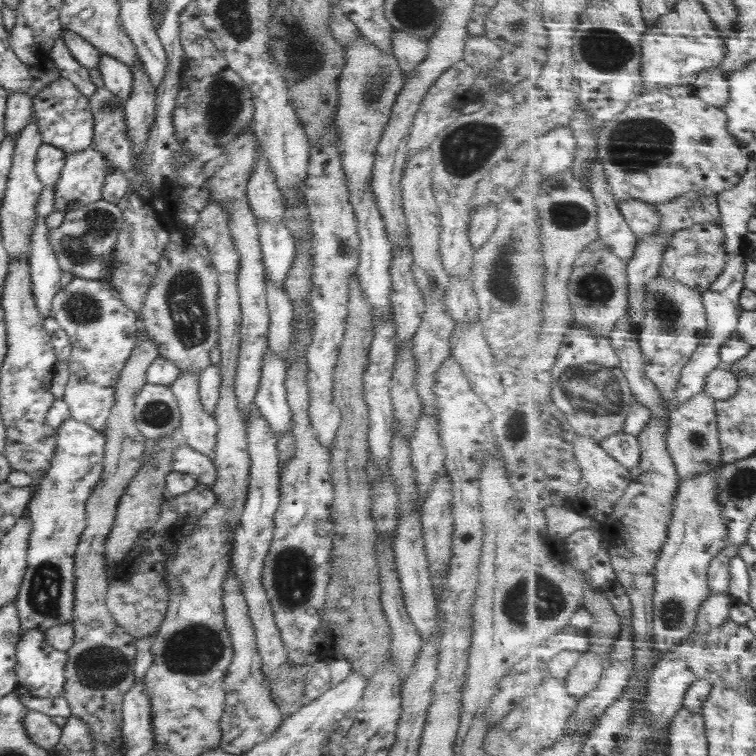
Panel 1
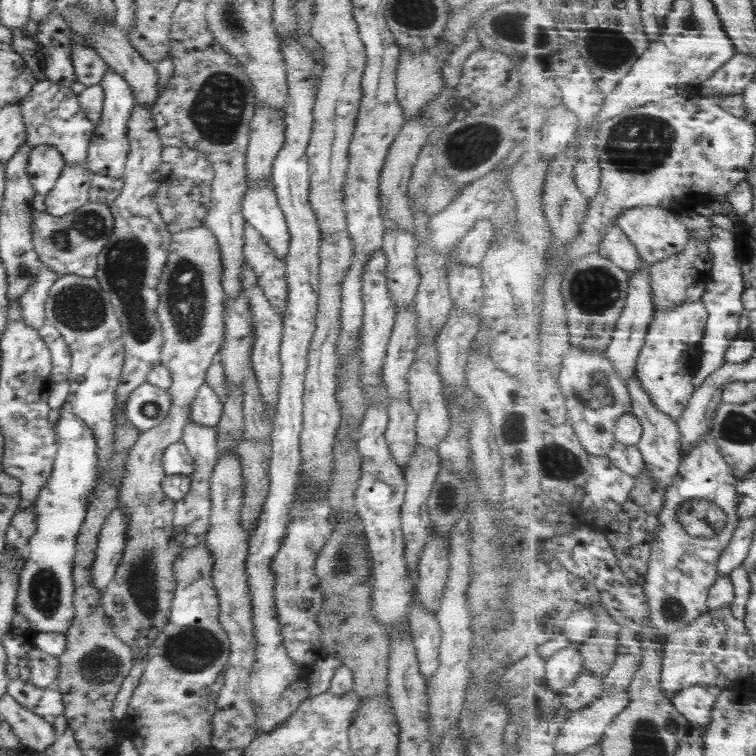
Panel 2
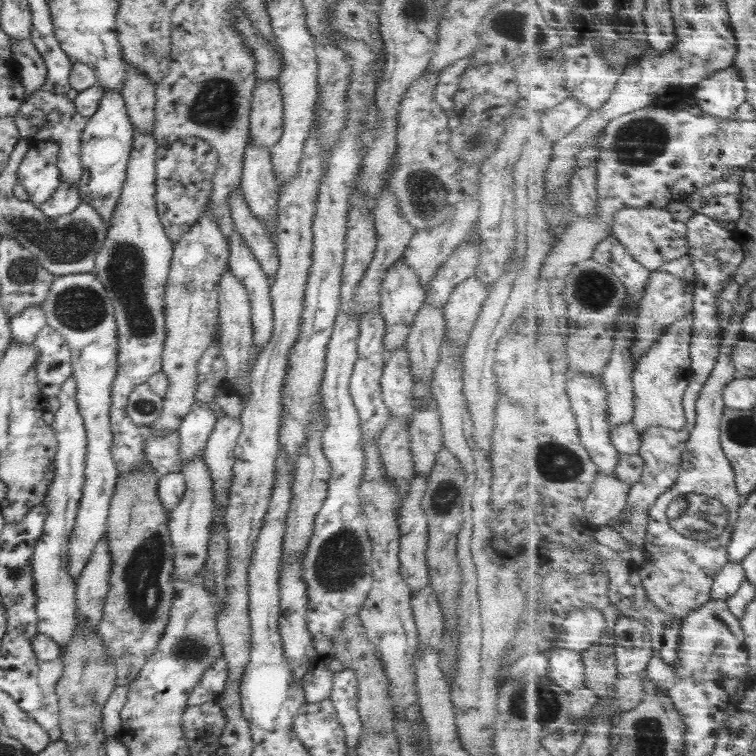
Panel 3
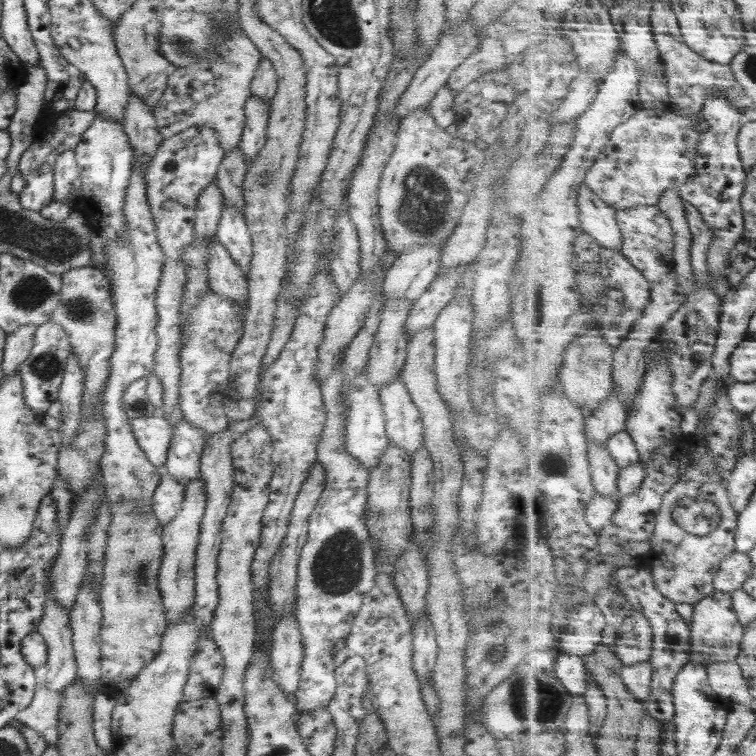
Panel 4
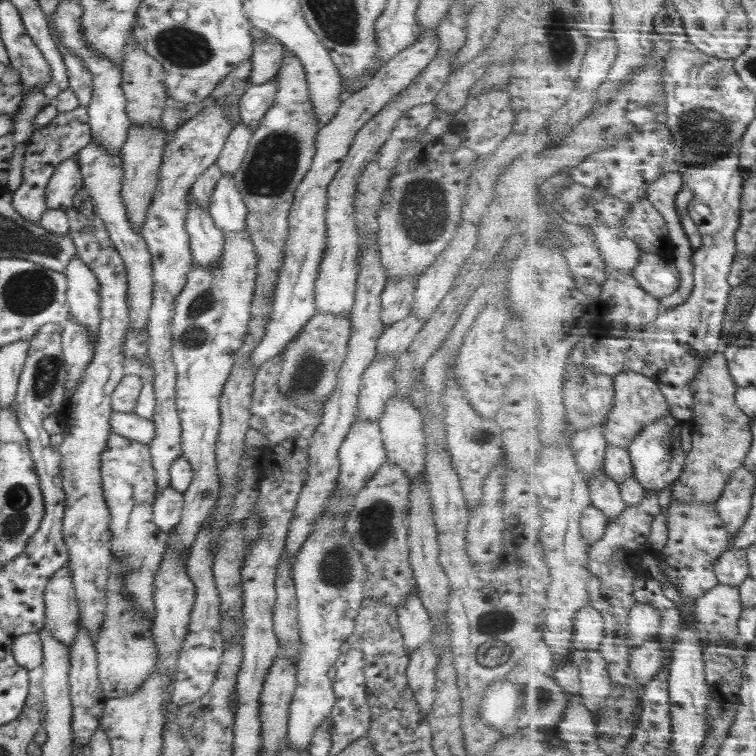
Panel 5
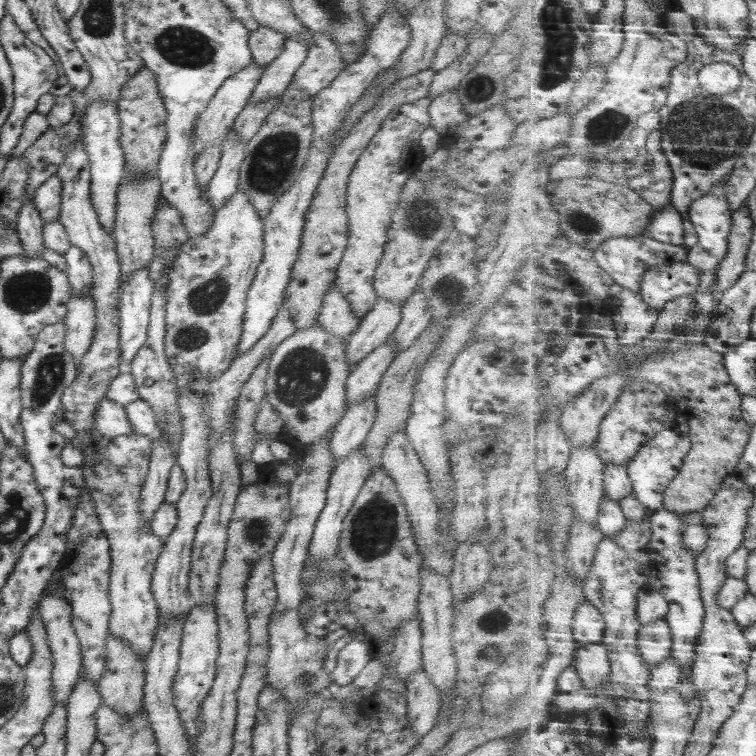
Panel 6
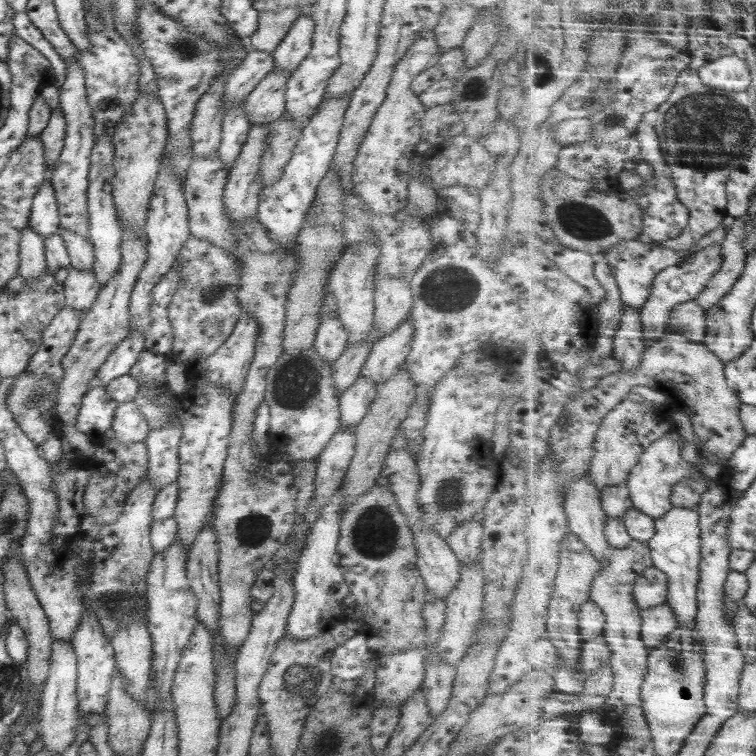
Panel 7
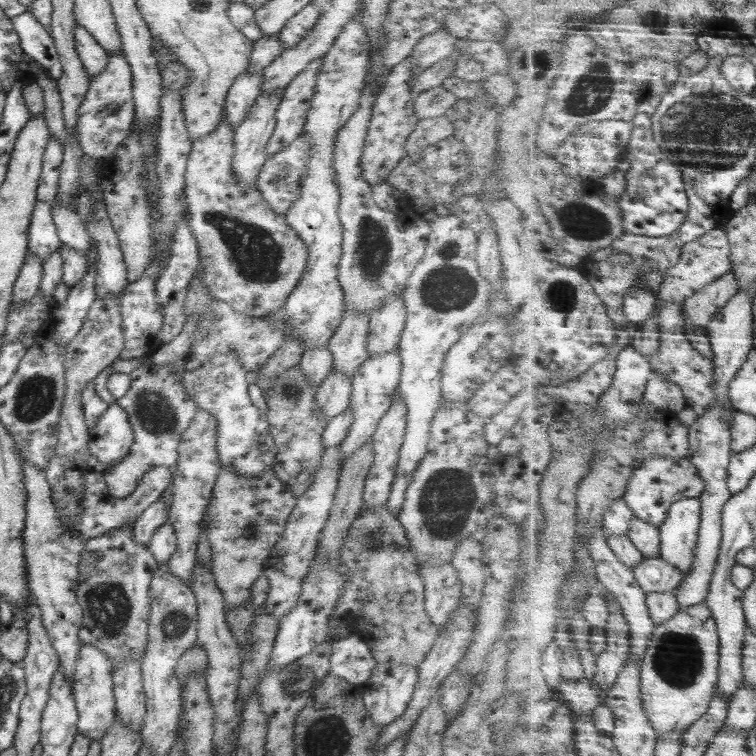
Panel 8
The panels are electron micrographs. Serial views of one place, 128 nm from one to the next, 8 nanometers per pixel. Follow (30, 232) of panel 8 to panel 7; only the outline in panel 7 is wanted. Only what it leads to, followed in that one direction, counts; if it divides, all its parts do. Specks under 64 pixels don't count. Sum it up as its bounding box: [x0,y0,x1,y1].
[29,180,59,238]

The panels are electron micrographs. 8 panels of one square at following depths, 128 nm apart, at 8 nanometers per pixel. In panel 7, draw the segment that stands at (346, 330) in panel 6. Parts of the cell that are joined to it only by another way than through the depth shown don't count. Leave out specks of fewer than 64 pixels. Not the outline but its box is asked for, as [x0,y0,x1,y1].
[313,313,347,363]

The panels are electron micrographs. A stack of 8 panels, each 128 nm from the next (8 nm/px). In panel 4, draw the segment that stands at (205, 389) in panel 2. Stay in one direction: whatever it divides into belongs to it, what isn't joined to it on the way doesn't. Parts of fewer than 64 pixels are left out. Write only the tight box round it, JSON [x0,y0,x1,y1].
[164,420,206,487]

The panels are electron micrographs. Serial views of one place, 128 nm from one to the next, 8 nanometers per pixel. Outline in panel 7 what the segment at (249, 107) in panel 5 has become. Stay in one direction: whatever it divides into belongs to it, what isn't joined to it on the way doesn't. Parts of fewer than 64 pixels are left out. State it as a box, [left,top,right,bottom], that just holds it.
[273,16,315,72]

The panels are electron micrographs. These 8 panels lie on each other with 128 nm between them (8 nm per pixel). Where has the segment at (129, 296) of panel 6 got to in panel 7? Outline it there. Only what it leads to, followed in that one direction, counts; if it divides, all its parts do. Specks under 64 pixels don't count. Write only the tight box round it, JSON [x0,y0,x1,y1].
[97,330,146,389]

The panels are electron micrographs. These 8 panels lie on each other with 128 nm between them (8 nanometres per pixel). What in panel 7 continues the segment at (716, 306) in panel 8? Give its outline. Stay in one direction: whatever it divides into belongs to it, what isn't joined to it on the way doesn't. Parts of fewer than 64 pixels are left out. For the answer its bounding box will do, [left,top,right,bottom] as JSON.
[695,217,749,311]

